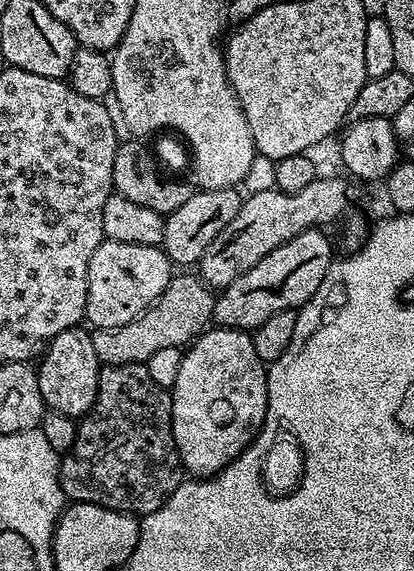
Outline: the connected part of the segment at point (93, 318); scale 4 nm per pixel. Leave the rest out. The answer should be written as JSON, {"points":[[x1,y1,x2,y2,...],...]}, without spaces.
{"points":[[106,239,101,242,95,255,91,255,84,320,90,321,88,324,93,329,123,327,123,323,134,321,151,303,155,303,155,299,159,299,159,295,163,295,174,275,174,266,164,249,156,245,119,243]]}

